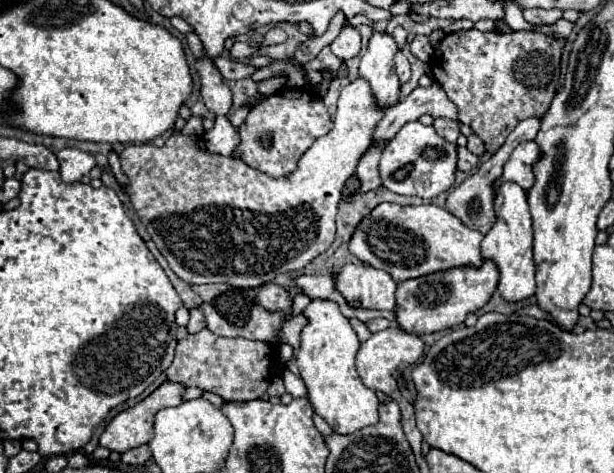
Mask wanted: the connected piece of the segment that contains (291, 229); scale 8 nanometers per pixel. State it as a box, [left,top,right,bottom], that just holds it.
[120,79,384,289]

